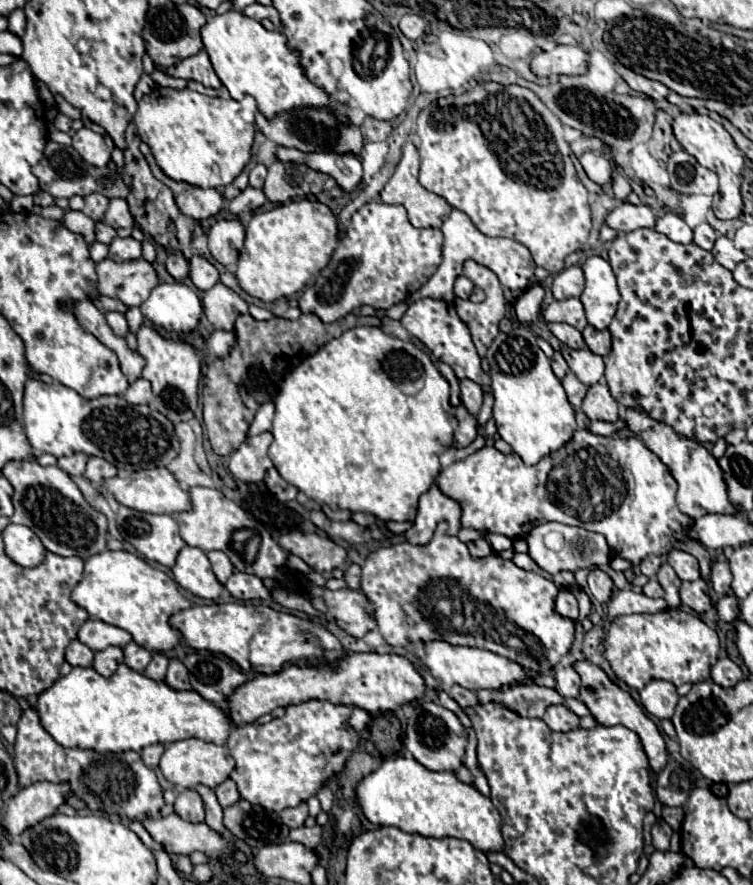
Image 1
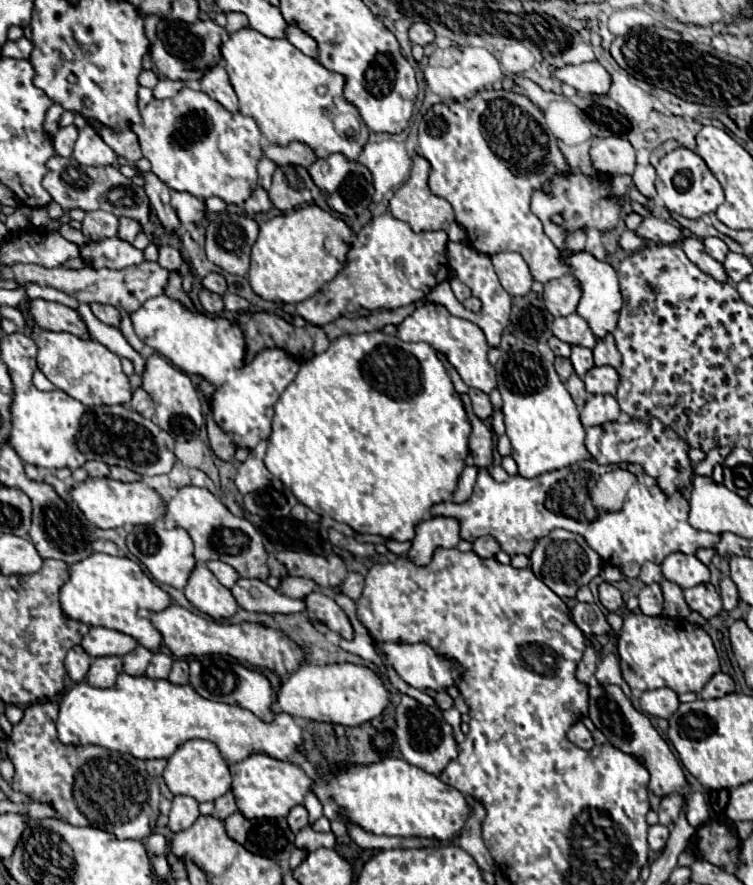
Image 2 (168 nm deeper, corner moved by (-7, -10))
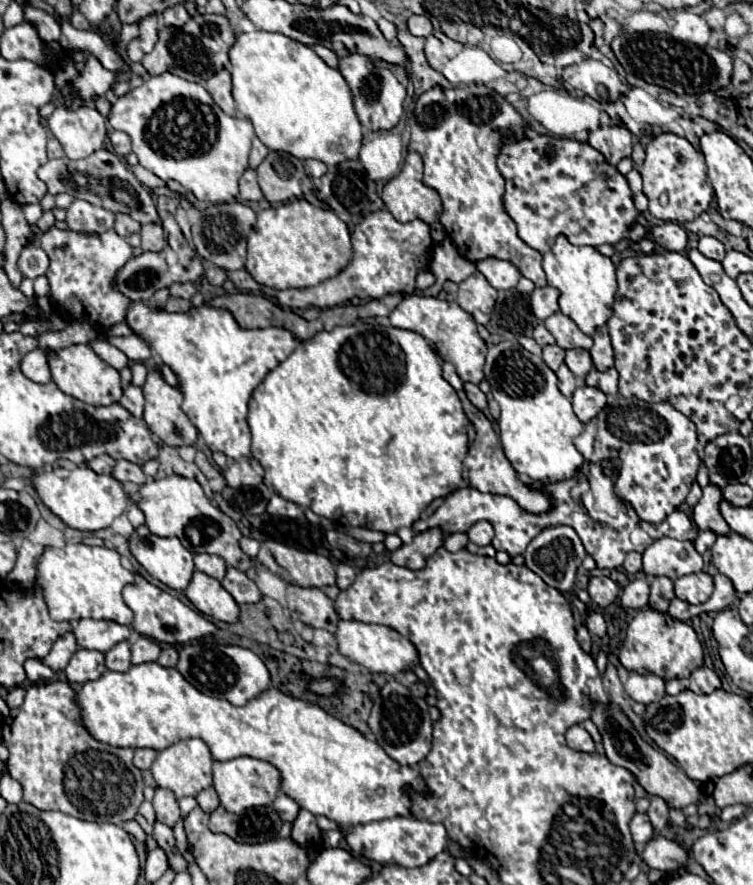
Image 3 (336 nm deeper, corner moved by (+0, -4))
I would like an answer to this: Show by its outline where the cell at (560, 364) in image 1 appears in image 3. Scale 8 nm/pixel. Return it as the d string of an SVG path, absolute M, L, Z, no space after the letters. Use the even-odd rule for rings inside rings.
M547 345L547 347L543 349L543 359L545 359L545 363L547 363L553 371L557 371L559 365L563 363L563 359L565 359L565 351L563 351L559 345Z

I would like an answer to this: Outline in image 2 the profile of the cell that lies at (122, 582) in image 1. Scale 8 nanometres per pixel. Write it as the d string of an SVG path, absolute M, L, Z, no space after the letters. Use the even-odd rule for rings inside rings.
M92 553L90 557L70 565L70 575L60 587L60 605L66 617L84 625L100 625L134 637L142 647L150 651L160 649L160 633L138 615L138 609L162 611L172 603L170 595L164 593L140 567L128 557L112 557L106 553Z

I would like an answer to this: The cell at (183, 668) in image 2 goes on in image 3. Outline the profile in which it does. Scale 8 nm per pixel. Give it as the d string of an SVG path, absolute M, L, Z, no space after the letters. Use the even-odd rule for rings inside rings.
M165 647L161 651L161 657L157 659L161 667L175 667L177 665L177 649L175 647Z

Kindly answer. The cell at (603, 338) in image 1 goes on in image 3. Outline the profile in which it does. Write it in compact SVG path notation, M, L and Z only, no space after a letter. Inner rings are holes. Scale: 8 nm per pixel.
M607 327L597 329L597 333L593 335L593 341L595 343L589 349L589 353L591 353L595 369L605 371L605 369L613 367L613 347L611 347L611 341L609 341L609 335L607 335Z

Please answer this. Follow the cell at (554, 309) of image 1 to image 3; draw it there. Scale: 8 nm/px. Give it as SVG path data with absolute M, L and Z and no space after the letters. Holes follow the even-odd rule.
M553 313L551 317L547 317L545 327L555 337L557 345L563 349L573 349L573 347L589 349L593 345L593 339L589 335L581 333L581 329L577 329L575 321L565 317L563 313Z

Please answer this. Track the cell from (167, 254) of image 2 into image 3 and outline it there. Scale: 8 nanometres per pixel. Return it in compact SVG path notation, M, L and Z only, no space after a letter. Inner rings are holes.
M143 225L141 227L141 249L143 251L161 251L167 245L165 231L161 225Z

